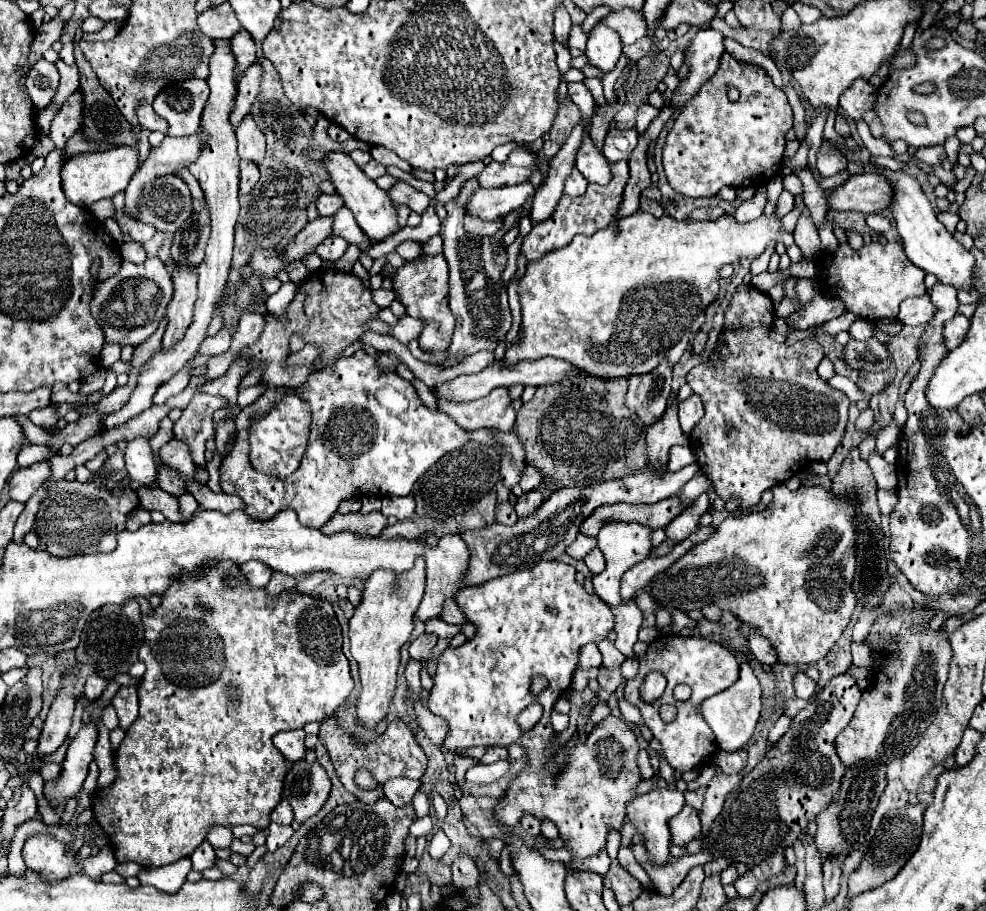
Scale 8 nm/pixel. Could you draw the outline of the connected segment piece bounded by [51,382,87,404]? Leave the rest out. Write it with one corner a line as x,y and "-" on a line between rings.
57,382
52,388
51,400
55,403
68,403
68,404
83,404
87,396
79,396
73,394
68,390
68,385
62,382

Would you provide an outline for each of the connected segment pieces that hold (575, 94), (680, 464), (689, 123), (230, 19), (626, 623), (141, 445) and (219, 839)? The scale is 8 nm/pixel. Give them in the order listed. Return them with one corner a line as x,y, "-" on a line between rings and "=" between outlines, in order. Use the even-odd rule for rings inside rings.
579,82
579,84
569,84
569,96
571,96
571,100
577,104
577,108
581,110
583,122
589,122
589,118
591,118
593,112
595,112
595,102
593,102
591,92
=
675,446
669,452
669,466
667,466
669,472
677,472
689,464
697,464
697,458
689,446
=
723,54
719,70
697,90
697,96
685,104
685,112
677,116
671,132
667,134
663,146
663,168
669,184
691,198
715,196
723,186
733,188
759,188
765,186
773,176
779,174
783,166
785,132
793,126
793,112
783,90
775,88
771,76
761,68
747,62
735,60
731,54
-
729,86
739,90
739,100
731,102
727,96
=
223,2
217,8
205,10
197,18
197,24
199,24
201,32
209,38
231,38
241,30
237,16
231,14
229,2
=
631,600
627,604
619,604
617,608
611,608
613,616
615,616
615,632
617,632
617,640
615,646
617,650
625,656
625,658
635,658
633,646
637,642
637,632
641,628
643,622
643,614
637,608
637,604
=
147,438
133,440
125,450
125,468
133,480
141,482
143,486
151,486
157,476
157,462
151,454
151,446
=
213,826
207,834
207,842
213,846
213,848
229,848
231,842
233,842
233,834
229,828
223,828
223,826

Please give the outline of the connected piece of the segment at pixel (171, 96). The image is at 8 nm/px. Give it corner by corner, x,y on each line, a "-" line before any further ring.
185,80
167,86
153,102
153,110
169,122
169,136
191,136
199,130
201,112
209,98
205,80

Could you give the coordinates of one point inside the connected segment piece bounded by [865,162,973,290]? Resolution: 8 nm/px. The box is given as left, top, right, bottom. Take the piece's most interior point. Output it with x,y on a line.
927,244

